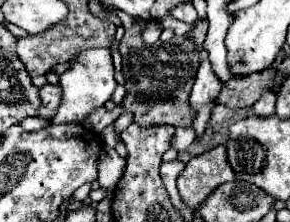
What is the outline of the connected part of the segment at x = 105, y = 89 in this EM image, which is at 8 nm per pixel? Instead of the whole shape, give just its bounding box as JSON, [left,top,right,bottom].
[49,47,117,125]

